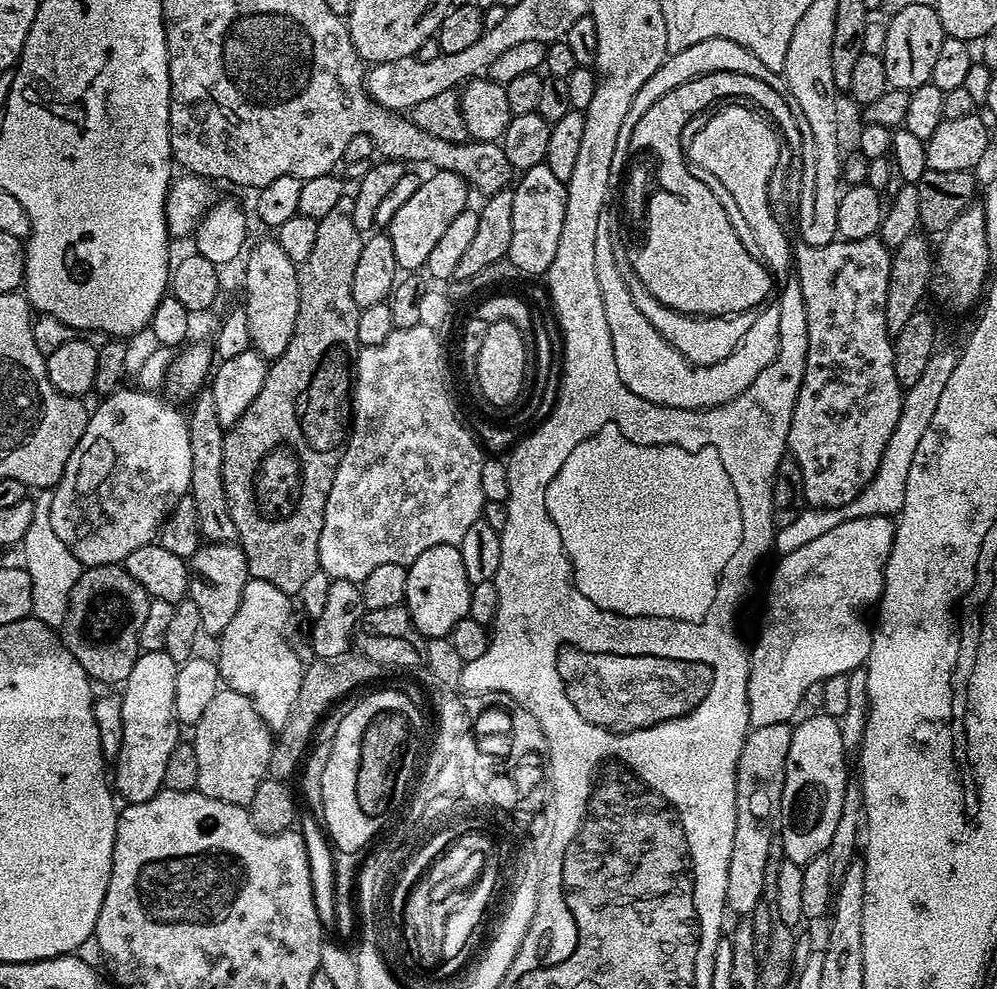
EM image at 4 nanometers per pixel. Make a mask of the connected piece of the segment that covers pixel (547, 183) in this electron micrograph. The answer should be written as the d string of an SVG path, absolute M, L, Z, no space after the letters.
M539 164L523 173L515 181L514 198L514 238L510 238L510 250L507 259L520 272L528 276L543 277L550 262L554 262L554 253L558 251L558 237L562 234L562 222L566 218L565 181L559 180L550 170L550 166Z

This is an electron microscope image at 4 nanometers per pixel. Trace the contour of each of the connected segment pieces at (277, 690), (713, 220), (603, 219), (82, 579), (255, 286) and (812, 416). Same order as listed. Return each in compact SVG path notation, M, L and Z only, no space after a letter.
M249 578L234 618L230 618L230 624L218 637L220 656L215 657L221 681L250 698L262 722L276 734L286 726L294 702L298 702L305 669L283 638L286 620L294 612L293 601L291 604L288 600L291 600L289 593L278 590L278 586Z
M722 70L718 74L702 74L690 82L682 82L682 86L674 86L670 94L662 94L662 98L658 98L658 102L654 102L654 106L650 106L650 110L646 110L642 118L638 118L638 126L632 128L629 142L632 150L649 148L652 151L652 156L656 159L654 180L655 183L656 180L660 183L660 188L664 191L653 191L648 197L648 225L644 228L644 245L637 250L634 258L637 276L652 295L655 292L664 293L666 288L668 296L696 296L696 300L704 300L704 296L708 296L708 300L704 300L700 308L688 308L686 315L735 316L732 308L728 308L728 300L744 300L744 304L750 305L752 310L759 309L774 283L771 273L742 246L741 240L730 226L728 213L722 212L721 203L712 193L712 186L690 174L688 165L684 162L684 152L680 148L682 130L688 125L690 118L728 97L728 88L724 88L724 80L728 80L730 73Z
M606 206L598 214L598 230L594 234L594 274L598 278L598 290L602 290L602 310L606 314L606 326L610 329L610 342L614 346L614 363L618 366L618 378L630 390L646 402L658 408L673 410L703 410L717 408L742 395L749 386L774 362L780 349L780 322L782 313L776 308L759 309L760 317L749 323L743 341L726 354L726 358L713 364L693 364L675 349L654 328L634 304L624 281L621 261L616 260L614 246L610 242L609 219L613 209Z
M120 564L85 567L81 571L70 594L64 624L58 632L70 654L78 658L82 670L86 670L93 681L120 686L128 679L141 653L140 635L149 599L148 591L138 586Z
M274 238L260 240L254 244L247 249L246 259L243 261L245 264L242 306L246 310L246 322L250 326L252 348L271 362L284 353L298 322L298 265L290 262L290 258Z
M879 235L861 240L835 239L830 244L805 244L801 243L794 252L794 276L800 279L800 296L804 299L803 319L808 321L808 357L806 358L806 370L802 378L802 386L795 392L796 405L790 422L790 434L788 435L787 451L798 462L804 479L805 505L814 508L841 508L858 494L874 478L878 470L878 462L882 462L882 454L886 450L886 442L890 442L890 434L894 434L894 426L898 426L898 418L902 410L904 392L898 382L898 374L894 374L894 343L893 336L886 330L886 286L890 282L890 266L892 265L892 253L880 241Z

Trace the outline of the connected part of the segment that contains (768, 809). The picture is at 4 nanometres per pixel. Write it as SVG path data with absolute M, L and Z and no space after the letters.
M791 723L752 728L744 740L736 767L736 825L726 874L726 898L729 913L748 918L754 906L765 899L764 879L769 879L768 855L774 848L774 829L778 824L782 790L786 778L786 758L790 754Z

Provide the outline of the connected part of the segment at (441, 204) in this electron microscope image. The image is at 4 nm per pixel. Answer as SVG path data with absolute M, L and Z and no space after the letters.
M436 170L431 174L433 176L429 180L421 179L418 190L414 190L414 195L399 208L398 214L394 214L386 229L386 234L394 246L396 267L408 274L427 265L430 250L438 246L438 238L442 238L442 233L450 227L450 222L454 222L454 218L458 218L458 214L462 214L470 204L468 181L453 172Z

